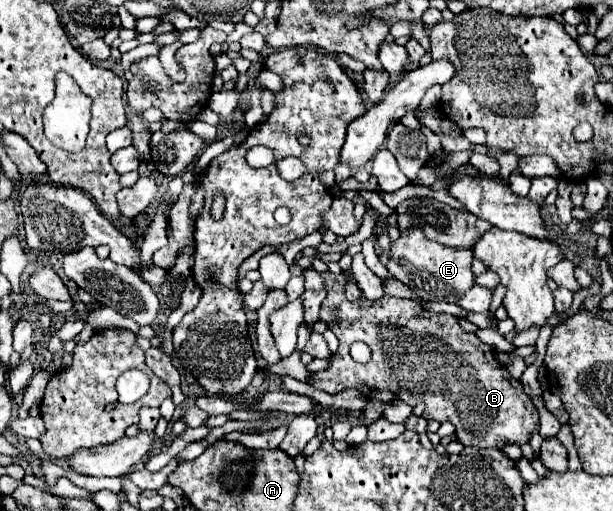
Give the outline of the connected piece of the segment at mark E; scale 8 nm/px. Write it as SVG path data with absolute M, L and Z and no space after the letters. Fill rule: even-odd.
M412 227L400 233L400 239L390 243L390 261L386 269L392 277L408 285L418 297L426 301L456 301L464 291L474 285L472 267L472 251L470 249L456 249L440 245L424 235L422 229Z

